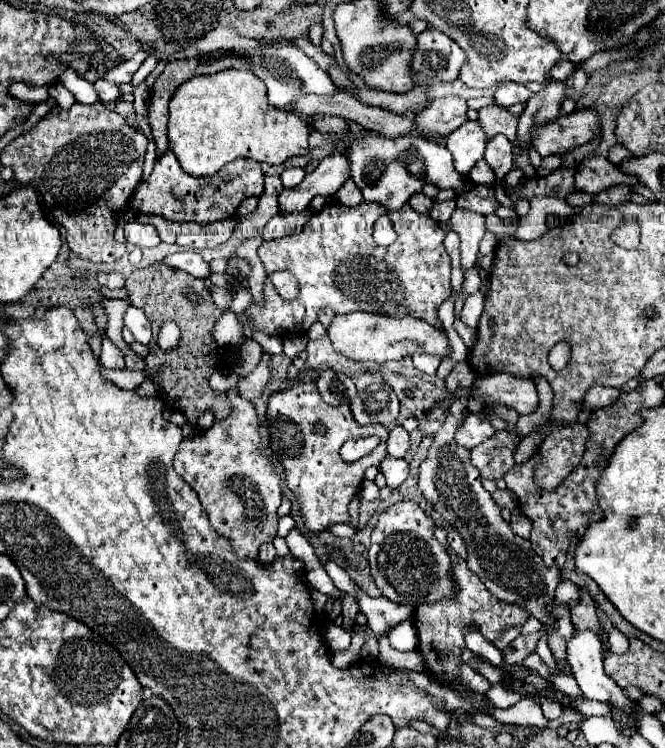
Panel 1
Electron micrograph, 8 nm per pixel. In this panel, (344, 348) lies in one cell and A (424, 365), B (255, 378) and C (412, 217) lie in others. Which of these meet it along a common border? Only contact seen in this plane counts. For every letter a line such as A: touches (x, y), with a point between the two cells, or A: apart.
A: touches (428, 353)
B: apart
C: touches (389, 316)

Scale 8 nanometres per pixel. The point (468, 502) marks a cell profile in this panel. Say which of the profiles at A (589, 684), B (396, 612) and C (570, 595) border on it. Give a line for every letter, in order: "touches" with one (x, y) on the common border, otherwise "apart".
A: touches (566, 645)
B: apart
C: touches (554, 597)

